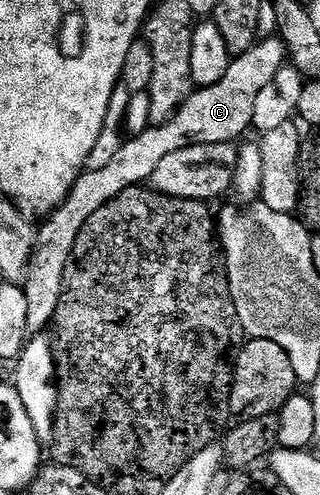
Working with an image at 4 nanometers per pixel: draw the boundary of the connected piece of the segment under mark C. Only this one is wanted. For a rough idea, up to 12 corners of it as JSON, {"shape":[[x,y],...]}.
{"shape":[[279,37],[86,169],[37,230],[27,328],[53,321],[83,224],[171,152],[236,143],[286,64]]}

